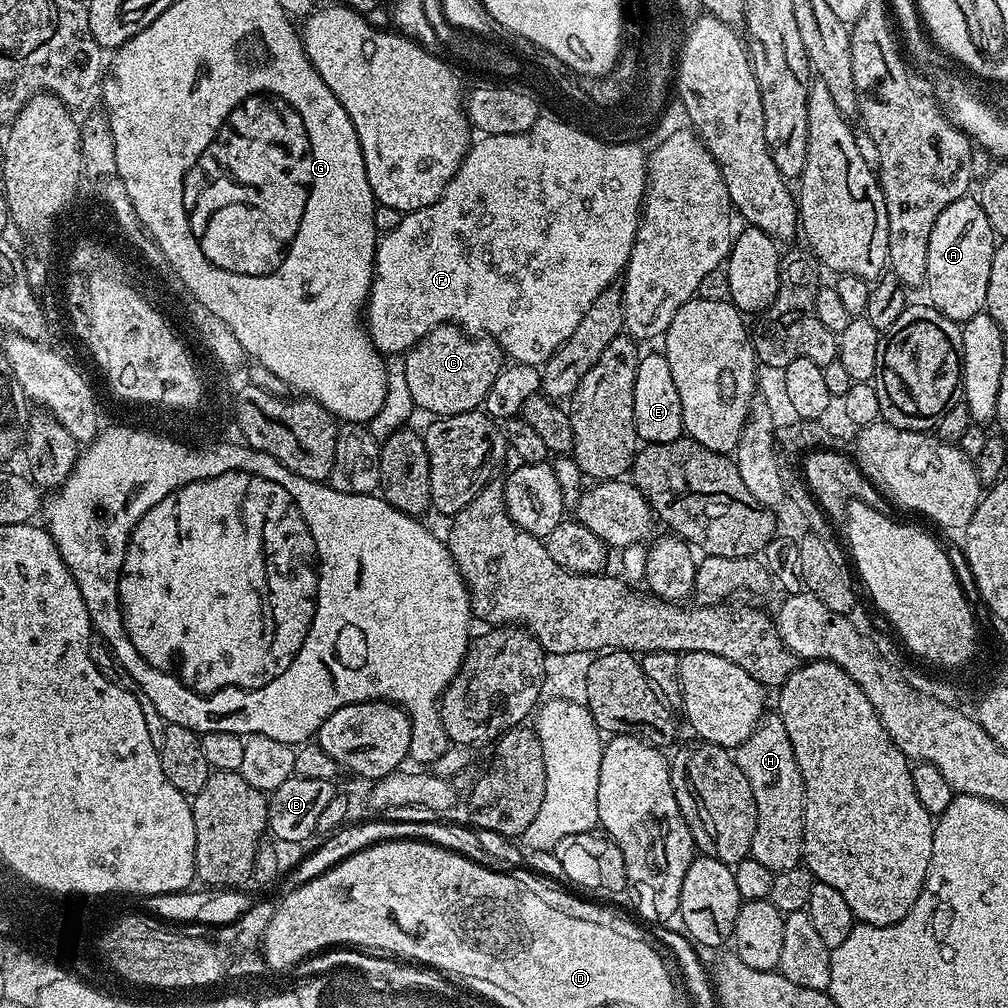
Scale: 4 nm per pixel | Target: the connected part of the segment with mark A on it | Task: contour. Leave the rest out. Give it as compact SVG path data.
M969 194L958 198L958 202L950 202L950 206L938 214L934 230L930 230L926 289L932 307L957 322L974 318L984 311L986 286L990 283L990 261L994 258L997 243L998 237L992 231L990 218L986 218L986 210L982 210L975 195Z

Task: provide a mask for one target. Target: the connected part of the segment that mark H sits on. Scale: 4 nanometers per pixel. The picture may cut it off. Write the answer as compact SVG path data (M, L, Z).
M779 714L761 716L750 738L734 749L734 755L742 774L746 774L746 782L750 782L750 790L754 790L756 829L750 855L774 874L801 867L804 855L804 783L794 758L794 746L790 746L786 726L782 726Z

